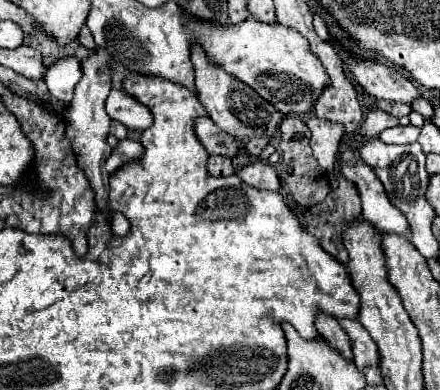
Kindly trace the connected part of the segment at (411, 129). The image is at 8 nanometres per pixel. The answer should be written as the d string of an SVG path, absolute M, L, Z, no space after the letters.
M408 125L408 127L392 127L392 129L386 129L382 135L380 135L380 141L386 141L390 145L406 145L406 143L414 143L416 137L418 137L420 129L414 127L414 125Z

